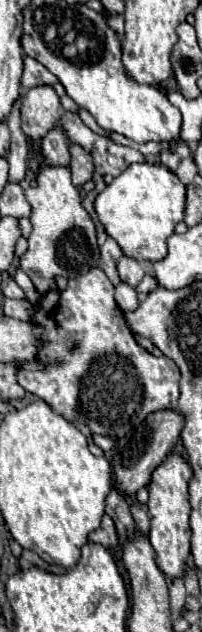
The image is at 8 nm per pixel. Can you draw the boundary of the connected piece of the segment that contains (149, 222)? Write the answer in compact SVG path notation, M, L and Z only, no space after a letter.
M130 164L118 174L104 192L98 194L94 208L104 224L106 232L120 244L126 256L142 260L162 260L166 256L166 240L174 232L174 226L184 220L186 186L178 176L158 164Z

